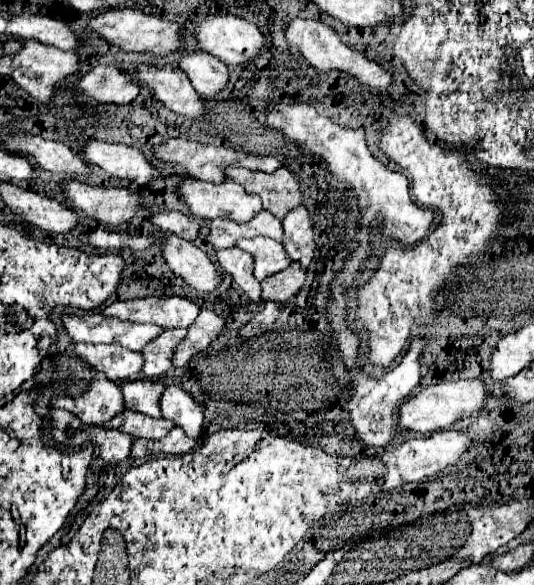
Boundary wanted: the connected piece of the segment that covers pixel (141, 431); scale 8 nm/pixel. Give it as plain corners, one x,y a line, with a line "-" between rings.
125,410
121,416
117,416
117,420
119,420
121,432
131,434
133,438
145,438
145,440
159,440
167,436
169,430
175,426
171,420
163,420
163,418
155,420
133,410

